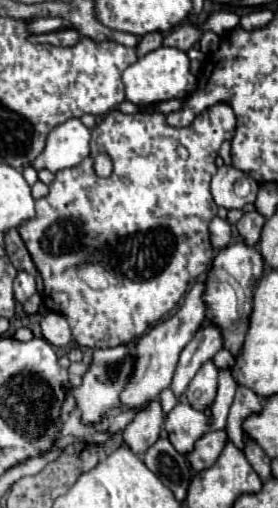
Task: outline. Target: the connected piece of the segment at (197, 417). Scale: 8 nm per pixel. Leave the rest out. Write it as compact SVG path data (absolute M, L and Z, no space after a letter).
M177 403L175 409L165 419L165 429L169 433L169 441L173 447L187 455L193 451L193 445L211 431L225 429L227 421L221 421L219 413L213 411L211 417L207 417L203 411L195 411L191 405Z

